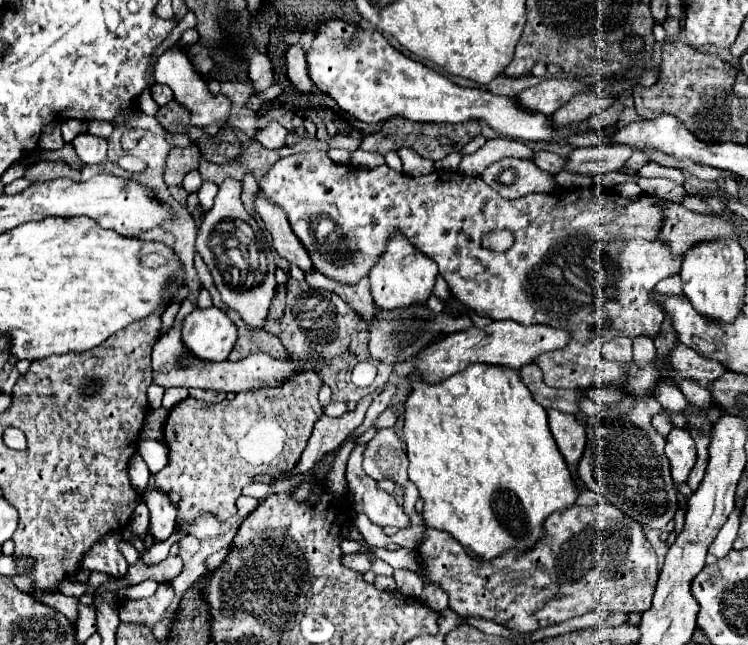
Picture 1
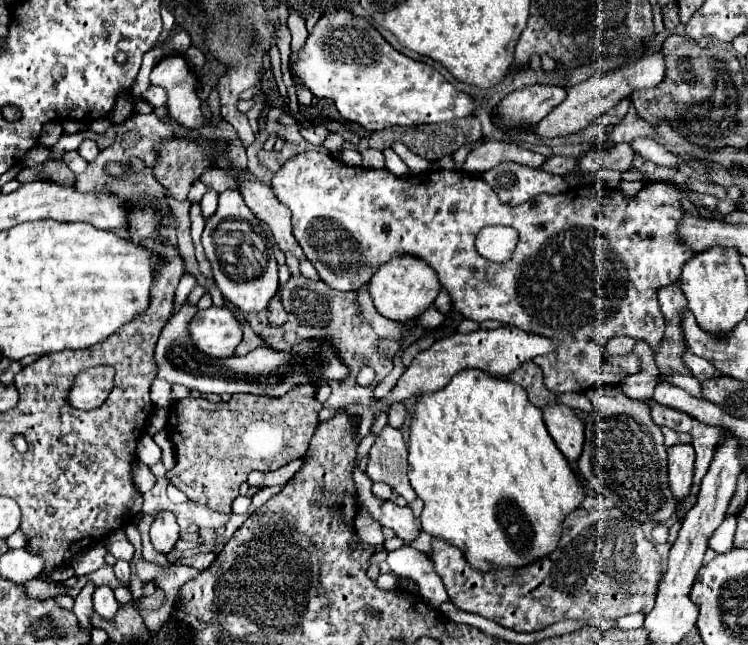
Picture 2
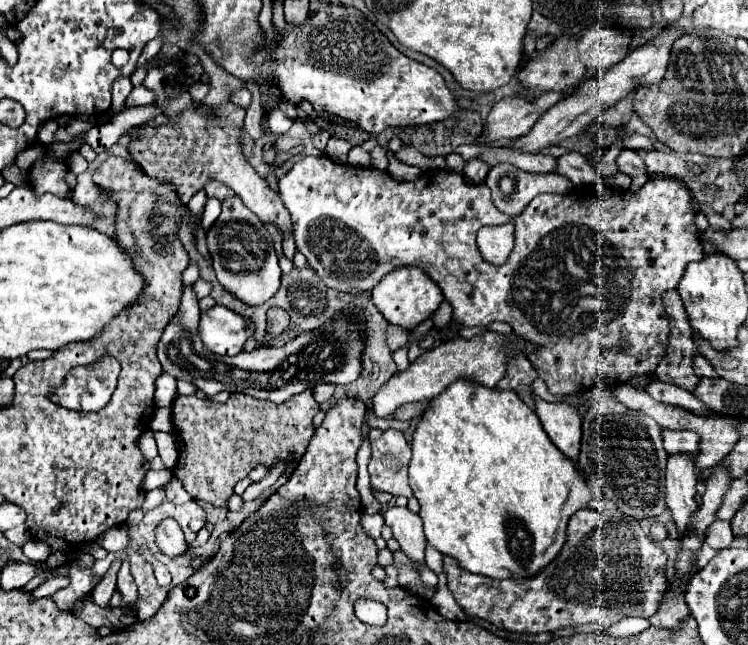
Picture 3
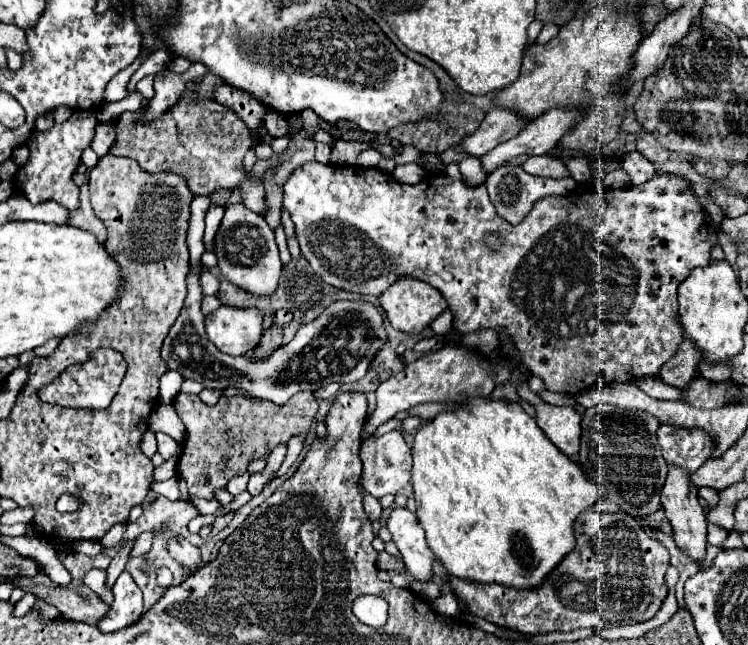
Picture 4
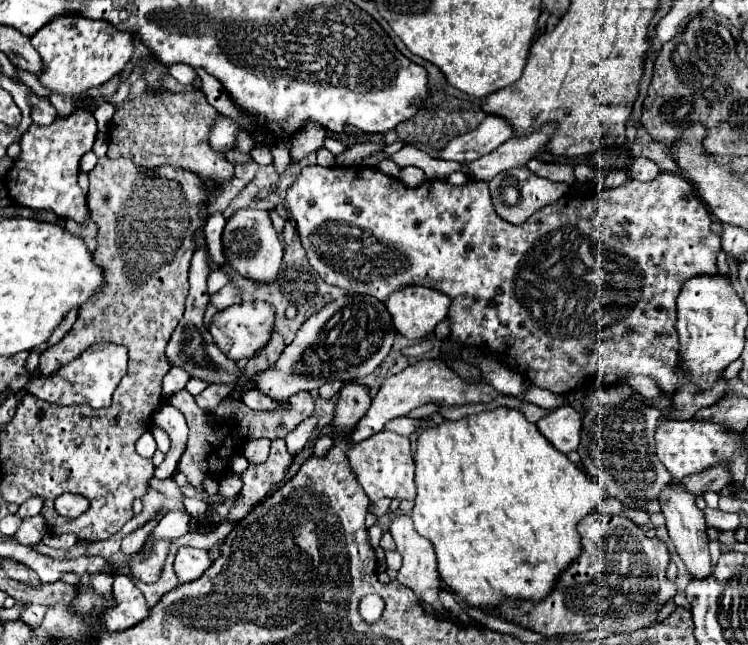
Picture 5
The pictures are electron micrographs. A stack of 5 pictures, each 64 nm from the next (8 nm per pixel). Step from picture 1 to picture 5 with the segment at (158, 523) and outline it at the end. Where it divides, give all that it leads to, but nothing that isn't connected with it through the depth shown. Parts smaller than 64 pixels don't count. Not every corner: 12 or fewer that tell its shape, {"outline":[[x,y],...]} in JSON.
{"outline":[[182,546],[174,572],[180,584],[198,580],[208,568],[206,550]]}

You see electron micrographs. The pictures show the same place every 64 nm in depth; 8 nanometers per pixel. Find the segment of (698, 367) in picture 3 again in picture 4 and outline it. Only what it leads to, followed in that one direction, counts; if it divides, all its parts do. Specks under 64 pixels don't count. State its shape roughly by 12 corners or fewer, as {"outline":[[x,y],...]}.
{"outline":[[700,364],[700,374],[712,382],[730,380],[730,366]]}

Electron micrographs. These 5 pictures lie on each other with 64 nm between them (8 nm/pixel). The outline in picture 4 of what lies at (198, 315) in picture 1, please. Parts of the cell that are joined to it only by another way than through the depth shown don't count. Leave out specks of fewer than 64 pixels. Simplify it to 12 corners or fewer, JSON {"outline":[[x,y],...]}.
{"outline":[[220,306],[206,316],[214,346],[244,356],[260,344],[258,308]]}

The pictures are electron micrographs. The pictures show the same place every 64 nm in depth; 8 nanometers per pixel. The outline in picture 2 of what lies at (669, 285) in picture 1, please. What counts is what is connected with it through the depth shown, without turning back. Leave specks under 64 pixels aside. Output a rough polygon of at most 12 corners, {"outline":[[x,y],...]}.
{"outline":[[678,284],[660,288],[666,322],[682,326],[686,300]]}

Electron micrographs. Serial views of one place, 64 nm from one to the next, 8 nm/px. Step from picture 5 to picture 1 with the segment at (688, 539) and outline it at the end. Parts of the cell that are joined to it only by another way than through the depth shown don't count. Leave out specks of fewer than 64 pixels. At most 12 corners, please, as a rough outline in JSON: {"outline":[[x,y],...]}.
{"outline":[[686,430],[666,438],[676,486],[688,482],[696,462],[696,444]]}

